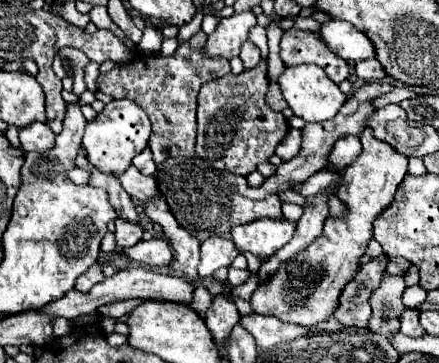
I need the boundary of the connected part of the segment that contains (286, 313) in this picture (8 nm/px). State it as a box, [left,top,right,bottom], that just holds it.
[250,129,408,327]

